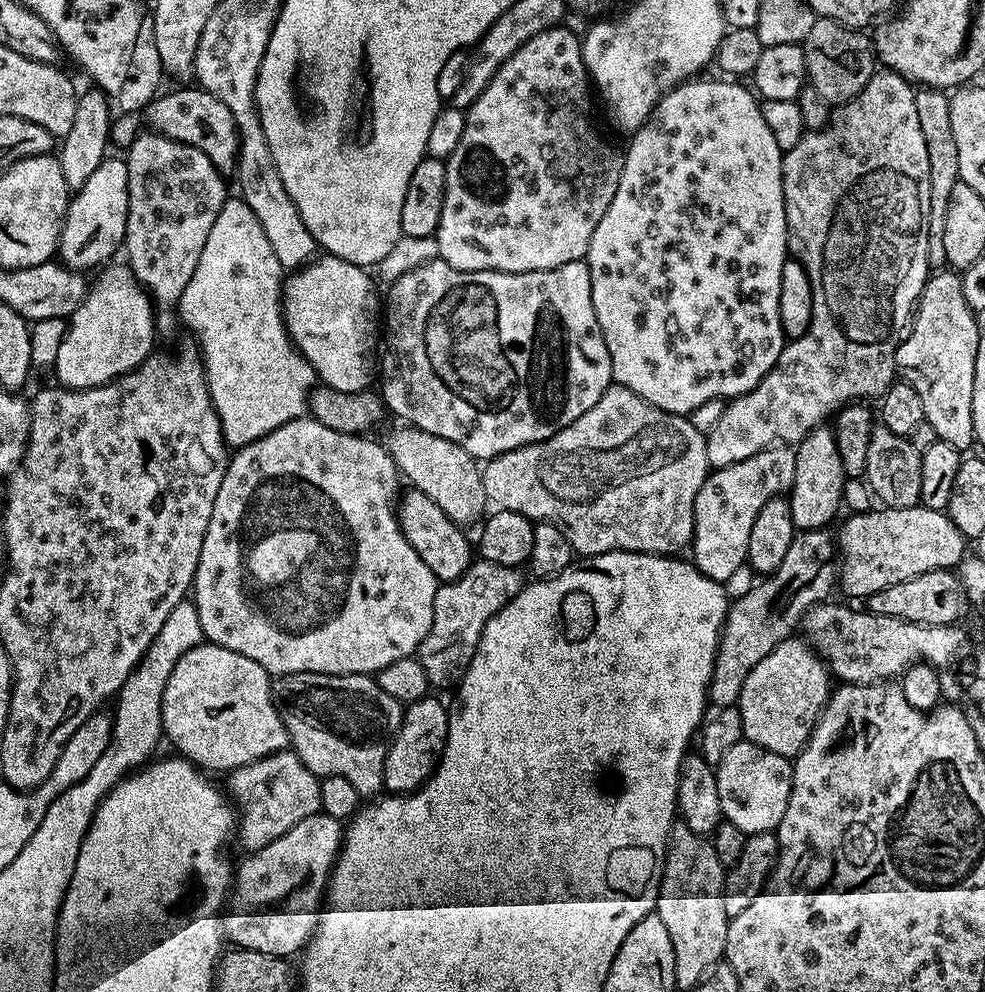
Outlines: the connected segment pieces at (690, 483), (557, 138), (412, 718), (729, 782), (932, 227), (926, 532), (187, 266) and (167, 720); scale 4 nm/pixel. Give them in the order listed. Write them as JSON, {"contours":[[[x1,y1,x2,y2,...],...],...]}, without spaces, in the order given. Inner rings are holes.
{"contours":[[[613,383,612,387,607,388,602,394,602,398,598,398,598,402,594,402,594,406,590,406,590,410,586,410,586,414,582,414,582,418,578,418,574,422,570,422,570,426,558,430,558,434,537,444,524,444,521,448,503,452,487,461,482,468,485,497,491,503,493,500,497,509,505,508,522,514,533,522,554,525,564,535,566,542,570,542,573,553,584,558,597,556,603,552,651,552,653,556,672,556,683,553,680,551,683,548,685,551,692,543,694,498,698,498,698,490,702,490,710,471,706,458,705,433,699,432,688,420,691,419,687,415,658,410,658,406,650,406,650,402,638,398,638,394,634,394,634,390]],[[565,26,547,28,546,30,542,30,542,34,534,34,534,38,530,38,530,42,523,44,513,56,506,58,506,62,502,62,502,66,494,74,494,78,490,78,486,90,482,90,482,94,478,94,478,98,466,109,464,129,458,138,458,142,454,146,454,150,448,155,446,161,446,190,444,191,444,201,442,202,442,218,438,222,435,234,435,238,438,242,439,259,444,260,450,266,454,266,458,270,462,270,463,272,541,272,542,270,557,268,558,266,566,266,566,262,584,260,588,255,590,238,594,238,594,230,597,228,598,222,602,222,602,214,606,214,606,210,610,210,610,202,614,202,614,193,618,190,618,182,622,178,624,152,621,151,621,149,616,149,612,144,607,144,607,142,600,137,600,132,596,129,595,122,592,121,592,96,594,100,594,88,588,79,588,71,584,65,582,40,579,35,575,36,570,29,564,27]],[[435,695,423,696,404,708,400,723,388,753,384,759,384,788,392,794,407,794,422,787,432,777,436,761,444,753,444,743,448,737,448,713,446,704,435,700]],[[741,742,730,746,726,758,714,768,723,819,745,834,776,829,782,822,782,814,786,814,786,802,790,802,792,765,789,757,779,756,756,744]],[[921,87,916,94,918,123,922,125,922,138,926,138,926,158,930,158,930,222,928,223,928,267,940,270,948,264,946,245,942,243,942,230,946,230,946,202,950,202,950,193,960,183,958,174,958,146,954,142,954,130,950,126,950,96,947,91,938,88]],[[923,506,914,508,885,508,880,512,869,510,849,515,848,521,838,532,838,556,842,563,838,568,838,588,848,596,867,598,878,590,886,590,886,586,894,586,898,582,906,582,906,578,914,578,918,574,933,572,939,568,955,569,956,563,964,556,966,538,948,519,944,512,935,512]],[[151,130,141,131,134,142,126,149,128,161,128,217,124,231,123,251,128,251,126,263,138,278,140,285,151,296,156,314,156,330,161,337,172,336,178,325,177,308,182,298,182,290,186,290,190,278,194,278,194,270,198,270,198,258,202,258,202,246,206,246,206,238,210,235,210,226,214,226,214,218,218,218,218,210,222,210,226,193,224,193,225,177,198,150,189,144,171,140]],[[202,642,182,658,170,670,166,690,162,694,163,735,173,744,175,751,185,760,209,773,227,774,234,768,241,768,255,760,266,758,275,752,283,752,289,747,288,731,272,701,273,677,254,658,238,654,217,644]]]}

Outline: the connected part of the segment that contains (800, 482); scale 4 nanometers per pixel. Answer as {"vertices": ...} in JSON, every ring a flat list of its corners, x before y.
{"vertices":[[821,426,810,430,795,445,794,482,787,497,794,526,802,532,815,528,828,528,836,511,842,508,846,477,842,470,842,458,838,458,838,444,834,442,831,427]]}

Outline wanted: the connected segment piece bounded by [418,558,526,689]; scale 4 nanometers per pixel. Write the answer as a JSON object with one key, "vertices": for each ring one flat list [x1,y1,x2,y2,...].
{"vertices":[[476,558,462,578,441,583,437,587,434,594,434,622,430,622,430,634,426,634,418,649,422,670,426,670,426,678,433,689,451,689,459,685,486,622,490,622,490,618,494,618,494,614,498,614,498,610,502,610,502,606,506,606,524,587,526,580,520,574,520,568,498,566,489,560]]}

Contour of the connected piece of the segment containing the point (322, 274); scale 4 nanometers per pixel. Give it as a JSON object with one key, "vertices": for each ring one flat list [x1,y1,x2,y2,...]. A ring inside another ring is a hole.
{"vertices":[[324,254,303,268,295,269,284,282,282,303,288,337,308,359,319,383,334,390,352,392,367,389,373,383,378,368,378,341,382,336,382,320,378,313,382,308,382,300,376,297,376,284,368,274,356,264]]}

